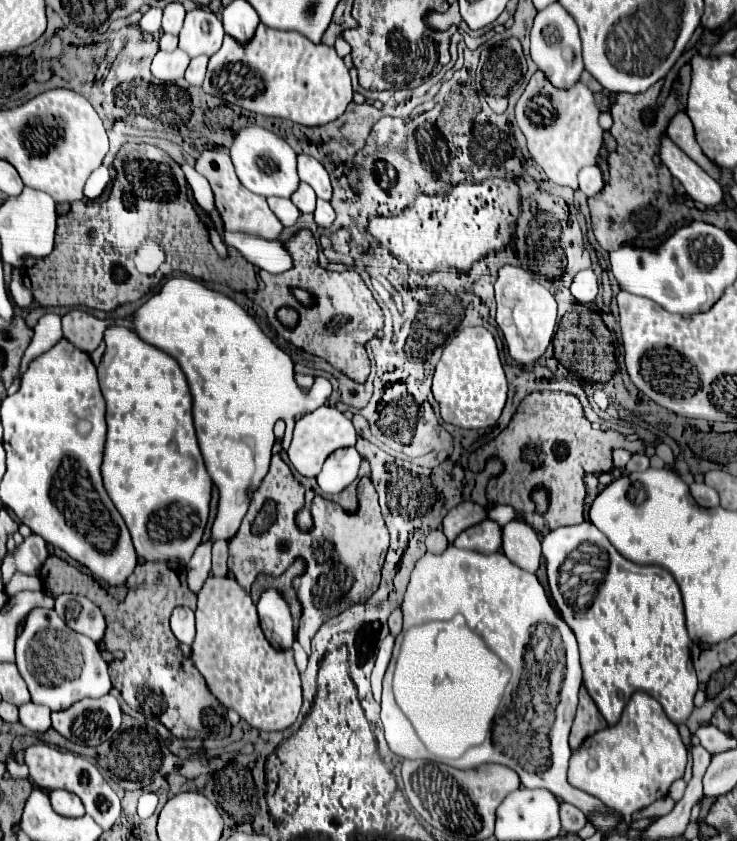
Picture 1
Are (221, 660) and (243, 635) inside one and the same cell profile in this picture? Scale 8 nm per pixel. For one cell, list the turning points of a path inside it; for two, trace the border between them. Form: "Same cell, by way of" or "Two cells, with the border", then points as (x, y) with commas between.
Same cell, by way of (228, 647)

